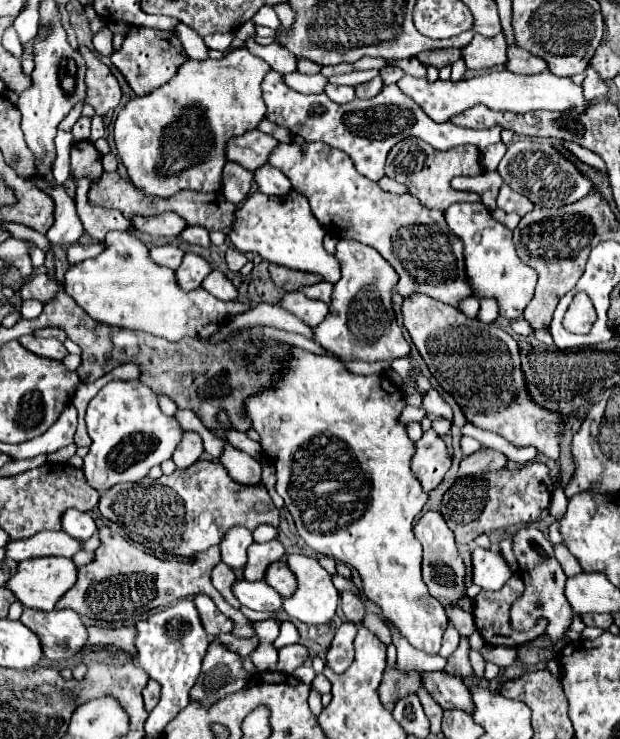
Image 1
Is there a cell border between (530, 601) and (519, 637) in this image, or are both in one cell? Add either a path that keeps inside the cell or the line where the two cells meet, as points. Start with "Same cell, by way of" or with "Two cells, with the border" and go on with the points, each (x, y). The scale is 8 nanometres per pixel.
Two cells, with the border (518, 599), (510, 610), (512, 627), (517, 631), (529, 631), (541, 618), (546, 618), (548, 620), (548, 627), (543, 632), (542, 637)

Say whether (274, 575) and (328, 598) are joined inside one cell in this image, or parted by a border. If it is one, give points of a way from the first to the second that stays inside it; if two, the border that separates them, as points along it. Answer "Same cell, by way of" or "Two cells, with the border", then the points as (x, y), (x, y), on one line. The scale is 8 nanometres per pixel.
Two cells, with the border (283, 598), (290, 597), (297, 589), (297, 579), (286, 565), (284, 559)

